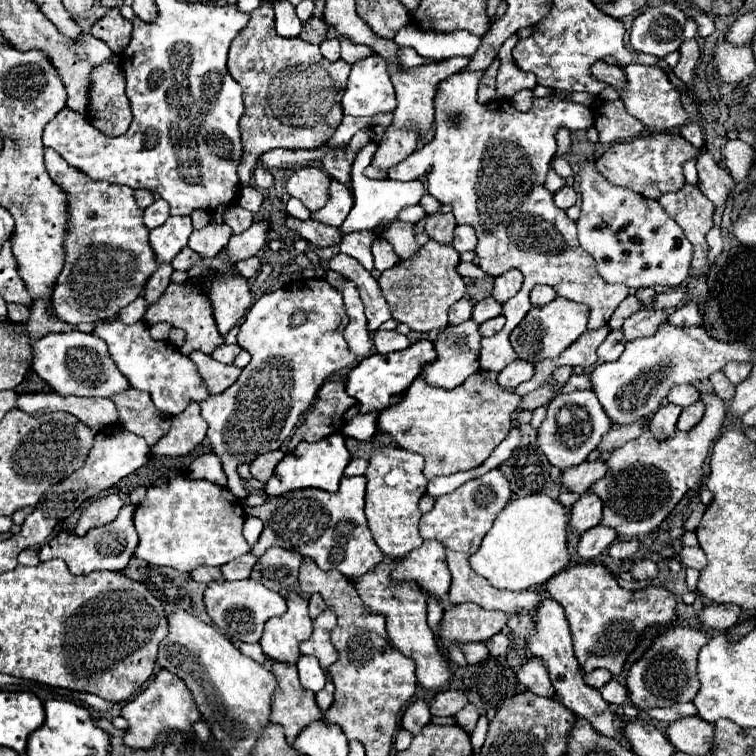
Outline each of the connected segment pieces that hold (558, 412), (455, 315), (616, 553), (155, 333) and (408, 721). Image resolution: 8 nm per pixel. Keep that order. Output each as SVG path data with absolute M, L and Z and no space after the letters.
M592 390L560 394L548 404L548 416L538 428L538 448L546 454L550 464L560 470L578 466L592 450L598 448L598 442L610 430L610 424L608 414Z
M462 298L460 302L456 302L456 304L450 308L448 318L450 318L450 324L454 324L454 326L470 320L470 318L472 318L472 302L466 300L466 298Z
M618 540L610 546L610 556L614 559L628 559L638 550L638 540Z
M160 322L149 327L149 333L154 340L168 340L171 325L167 322Z
M416 700L406 708L406 712L402 716L402 728L408 730L412 736L416 736L430 722L430 718L432 718L432 714L428 710L428 704L424 700Z

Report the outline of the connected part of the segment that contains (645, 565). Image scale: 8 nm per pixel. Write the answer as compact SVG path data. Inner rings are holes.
M644 558L644 560L640 560L640 562L636 562L632 566L630 574L632 574L634 580L652 580L658 574L658 564L648 560L648 558Z

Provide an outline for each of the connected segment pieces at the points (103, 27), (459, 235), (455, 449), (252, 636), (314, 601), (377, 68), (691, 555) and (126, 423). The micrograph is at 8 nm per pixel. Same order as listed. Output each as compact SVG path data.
M110 8L108 14L92 26L90 34L94 38L106 42L110 46L110 50L114 50L114 54L122 54L122 50L126 50L126 46L130 44L132 24L128 20L124 20L116 8Z
M456 226L454 230L454 242L452 242L456 252L466 252L476 248L476 232L472 226Z
M478 370L462 386L444 390L416 378L402 402L386 408L378 416L378 430L388 432L396 444L408 452L420 454L426 462L424 476L448 476L480 466L488 454L512 430L512 414L522 400L516 392L496 382L496 372Z
M236 580L236 582L212 582L204 592L204 602L208 616L232 642L260 642L264 624L268 618L282 616L286 612L286 600L268 590L256 580Z
M314 594L308 602L310 602L310 618L312 618L312 620L318 618L318 616L326 610L326 604L324 604L324 600L322 600L320 594Z
M372 54L356 64L348 78L348 86L342 98L344 114L350 116L374 116L380 112L394 112L396 96L390 82L388 62Z
M696 546L696 548L682 548L680 550L680 558L682 558L682 564L688 566L688 568L694 568L694 570L702 570L706 566L706 554Z
M130 388L120 396L114 396L112 402L120 412L118 424L128 432L142 436L150 446L154 446L162 436L168 434L172 416L156 410L150 394Z

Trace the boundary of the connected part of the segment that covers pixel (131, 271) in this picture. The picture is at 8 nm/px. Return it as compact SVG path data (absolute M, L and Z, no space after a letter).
M46 148L46 170L68 198L68 238L64 240L64 268L52 292L54 314L68 322L112 320L120 308L134 302L146 280L158 268L148 242L144 210L134 200L134 190L110 182L94 182L74 170L58 152Z

